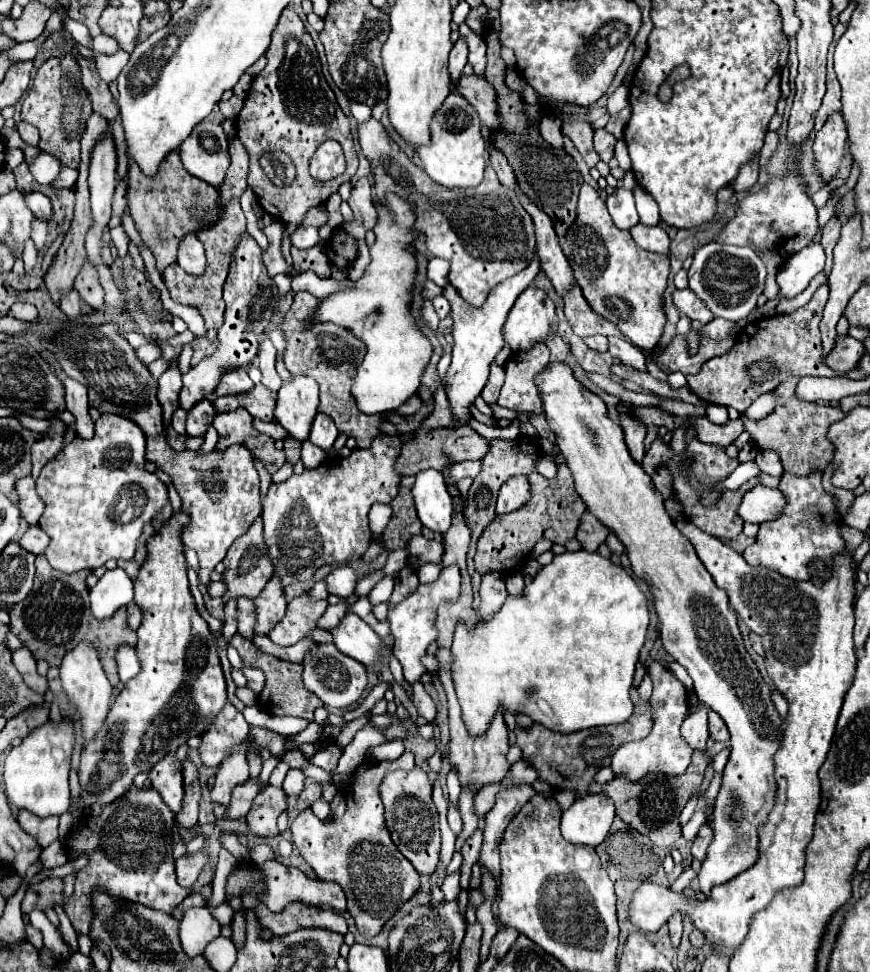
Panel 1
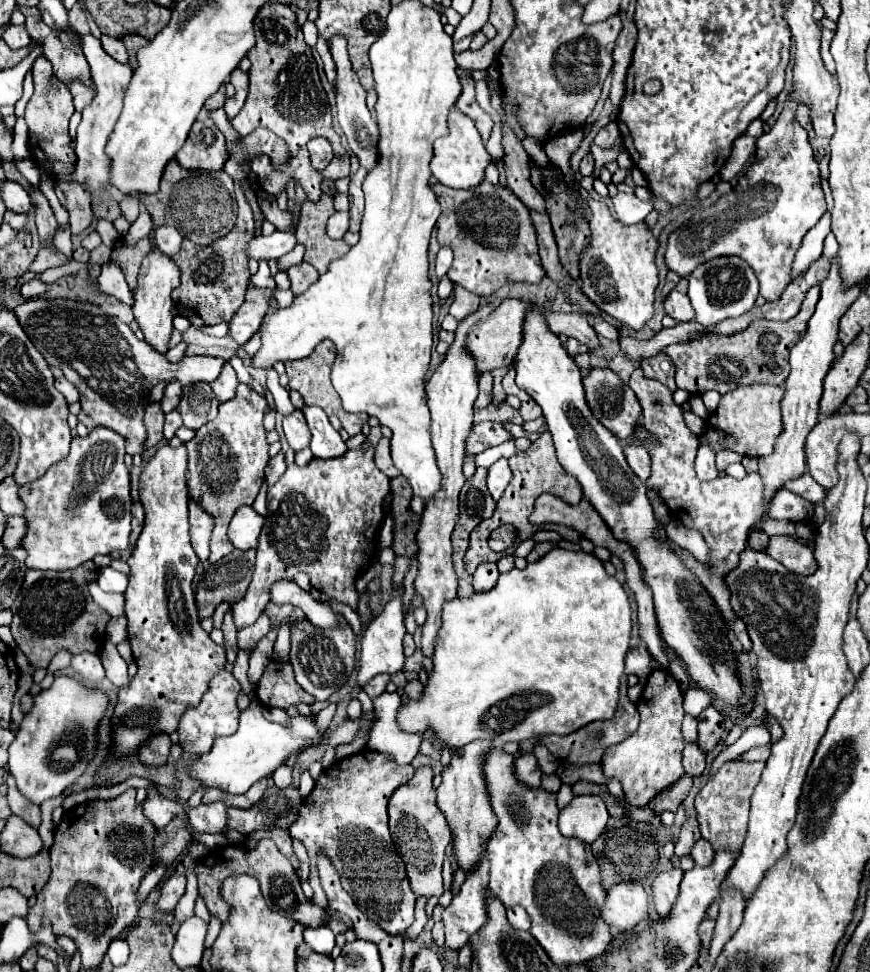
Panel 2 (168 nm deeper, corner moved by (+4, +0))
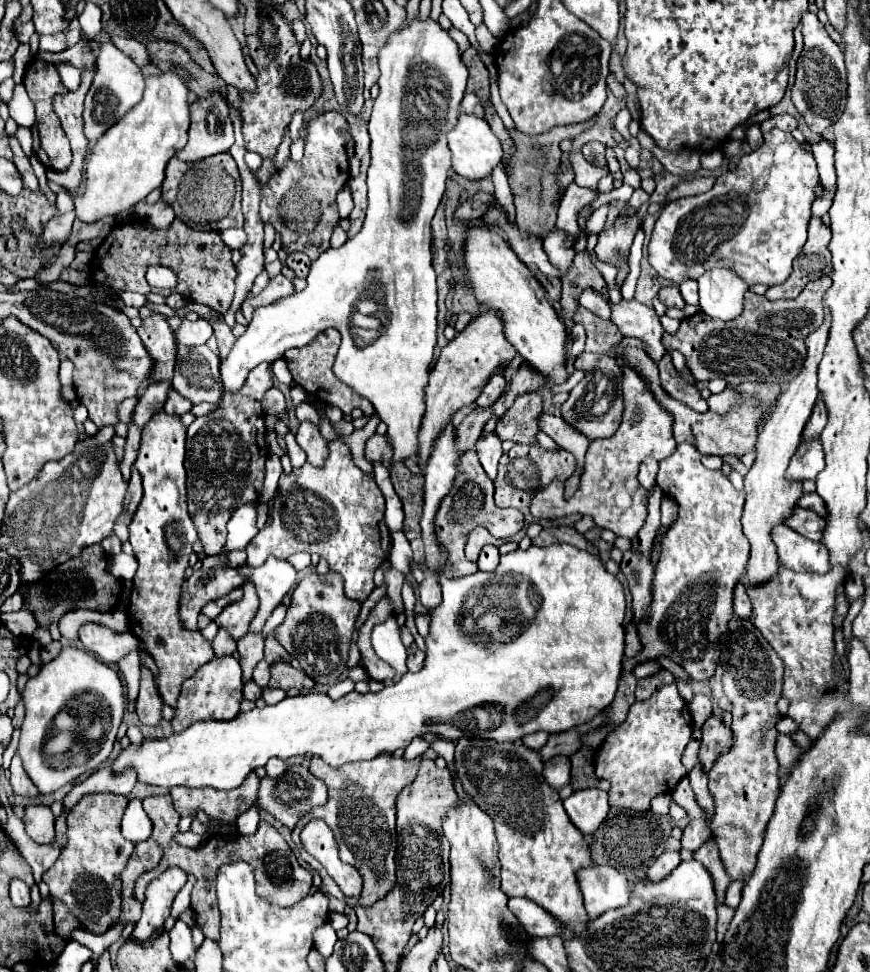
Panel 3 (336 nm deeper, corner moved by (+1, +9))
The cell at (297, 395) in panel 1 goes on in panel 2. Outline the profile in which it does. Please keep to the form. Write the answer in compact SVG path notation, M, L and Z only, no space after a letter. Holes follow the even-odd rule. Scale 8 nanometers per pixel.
M293 410L291 414L283 416L283 430L285 430L285 438L287 438L289 446L295 452L309 446L311 432L309 432L307 420L303 416L303 410Z

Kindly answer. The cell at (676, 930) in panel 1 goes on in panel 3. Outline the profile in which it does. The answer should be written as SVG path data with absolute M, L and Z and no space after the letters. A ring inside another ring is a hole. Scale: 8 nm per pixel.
M664 851L648 869L648 879L650 881L660 881L664 879L674 867L680 863L680 853L678 851Z

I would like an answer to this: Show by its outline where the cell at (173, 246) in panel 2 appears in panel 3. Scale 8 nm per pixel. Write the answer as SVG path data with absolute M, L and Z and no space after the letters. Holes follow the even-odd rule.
M160 199L160 201L156 201L156 203L152 203L152 205L148 205L146 201L140 201L138 205L136 205L136 209L134 209L134 213L138 213L138 217L146 217L156 229L168 229L170 227L170 223L174 221L174 211L172 211L172 207L164 201L164 199Z

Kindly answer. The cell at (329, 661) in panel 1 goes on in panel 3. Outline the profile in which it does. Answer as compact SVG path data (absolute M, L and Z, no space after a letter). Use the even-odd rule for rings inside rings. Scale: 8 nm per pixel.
M316 571L306 573L292 591L292 603L288 615L274 629L274 637L298 659L304 673L322 685L334 685L338 677L348 669L348 647L354 631L354 621L360 613L356 599L346 599L342 577L334 571L320 575Z

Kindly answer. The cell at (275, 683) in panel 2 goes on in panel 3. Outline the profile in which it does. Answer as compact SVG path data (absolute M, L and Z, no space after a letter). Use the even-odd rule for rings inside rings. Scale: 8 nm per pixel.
M272 665L270 671L272 671L270 683L268 683L270 689L284 689L284 691L288 691L290 687L298 687L298 689L304 687L306 673L294 669L292 665Z

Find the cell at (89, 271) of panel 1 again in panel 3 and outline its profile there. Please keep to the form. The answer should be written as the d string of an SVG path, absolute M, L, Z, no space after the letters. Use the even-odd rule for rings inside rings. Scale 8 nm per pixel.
M60 189L58 195L56 195L56 207L60 213L66 213L66 211L72 211L72 193L66 191L66 189Z

